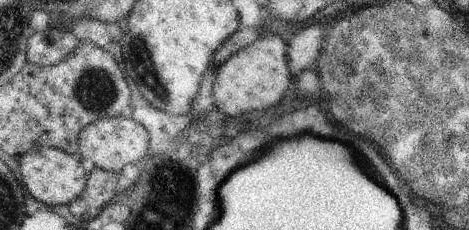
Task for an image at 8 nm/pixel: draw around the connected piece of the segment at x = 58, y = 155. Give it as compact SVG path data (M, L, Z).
M44 147L27 152L19 160L23 186L31 193L31 196L35 197L35 200L56 209L60 205L71 204L81 196L88 175L78 156L67 154L53 147Z

